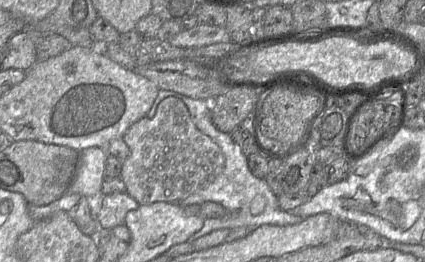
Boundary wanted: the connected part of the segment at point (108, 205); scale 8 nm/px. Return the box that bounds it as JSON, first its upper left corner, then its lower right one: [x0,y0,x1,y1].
[94,192,140,231]

